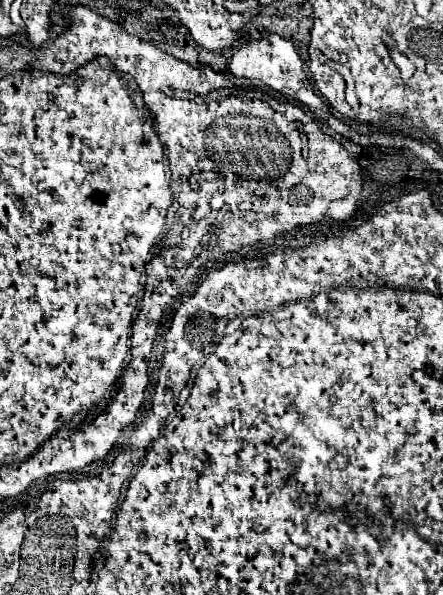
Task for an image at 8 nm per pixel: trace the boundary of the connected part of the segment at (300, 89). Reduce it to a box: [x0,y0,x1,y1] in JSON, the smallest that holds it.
[229,35,327,117]

